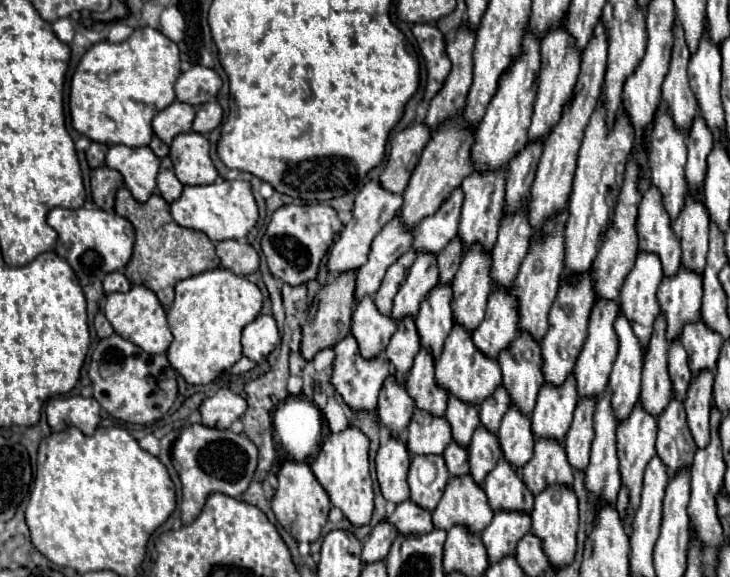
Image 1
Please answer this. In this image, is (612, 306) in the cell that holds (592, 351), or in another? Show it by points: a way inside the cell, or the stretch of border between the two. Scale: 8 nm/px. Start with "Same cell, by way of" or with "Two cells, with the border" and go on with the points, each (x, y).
Same cell, by way of (592, 348)

